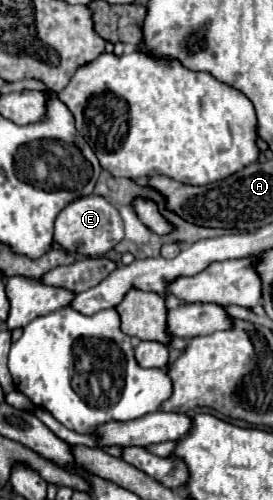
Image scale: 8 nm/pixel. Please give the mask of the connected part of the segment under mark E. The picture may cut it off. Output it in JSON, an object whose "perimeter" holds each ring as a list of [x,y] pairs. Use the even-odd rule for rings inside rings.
{"perimeter":[[[85,196],[69,202],[61,214],[55,218],[55,242],[65,246],[67,252],[71,254],[81,254],[81,256],[103,256],[107,254],[117,242],[123,240],[123,220],[117,212],[115,206],[111,206],[103,196]]]}

